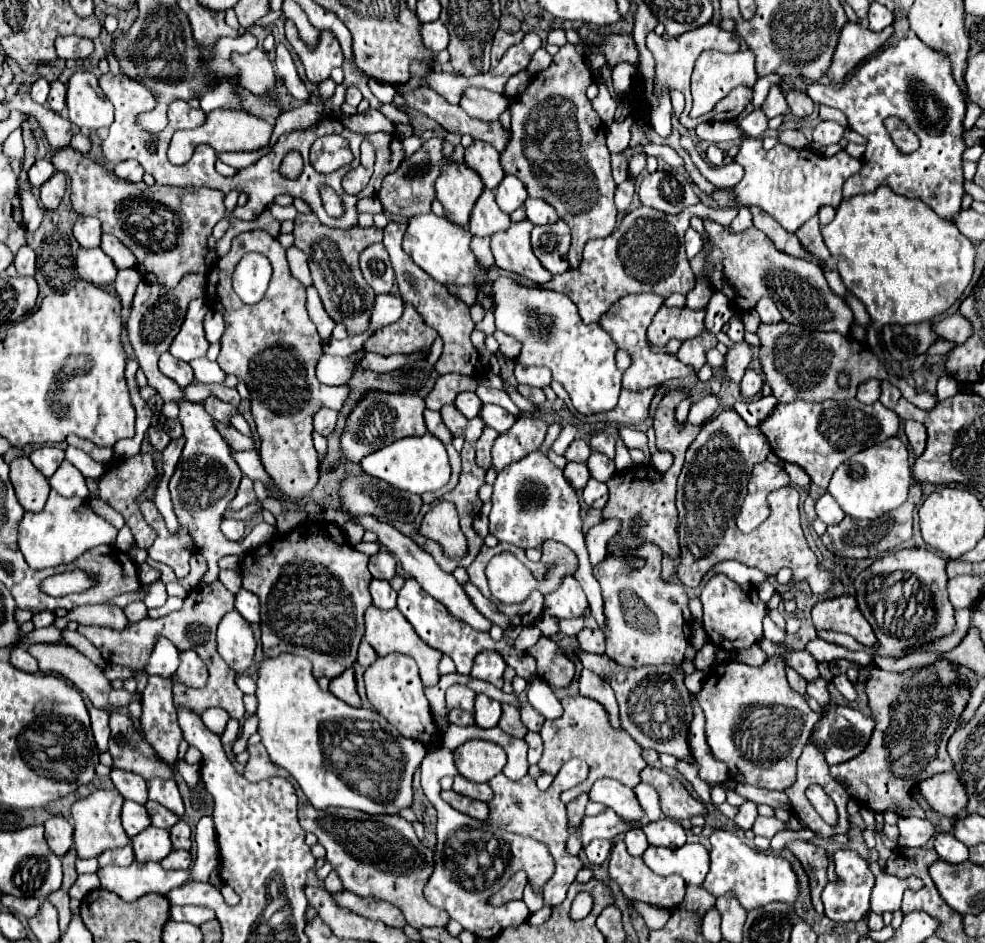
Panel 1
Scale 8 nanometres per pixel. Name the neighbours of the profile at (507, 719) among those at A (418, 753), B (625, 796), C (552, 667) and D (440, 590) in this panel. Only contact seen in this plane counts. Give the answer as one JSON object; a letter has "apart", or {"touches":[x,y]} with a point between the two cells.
{"A":"apart","B":"apart","C":"apart","D":"apart"}

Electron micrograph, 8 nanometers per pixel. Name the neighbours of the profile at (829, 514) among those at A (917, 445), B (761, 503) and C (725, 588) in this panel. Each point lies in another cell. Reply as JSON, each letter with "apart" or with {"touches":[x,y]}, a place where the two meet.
{"A":"apart","B":"apart","C":"apart"}

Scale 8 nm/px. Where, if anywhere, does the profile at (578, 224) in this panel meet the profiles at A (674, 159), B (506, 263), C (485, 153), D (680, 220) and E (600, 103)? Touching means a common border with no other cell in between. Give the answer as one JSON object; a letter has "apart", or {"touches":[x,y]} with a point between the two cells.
{"A":"apart","B":"apart","C":{"touches":[501,165]},"D":{"touches":[590,240]},"E":{"touches":[597,114]}}

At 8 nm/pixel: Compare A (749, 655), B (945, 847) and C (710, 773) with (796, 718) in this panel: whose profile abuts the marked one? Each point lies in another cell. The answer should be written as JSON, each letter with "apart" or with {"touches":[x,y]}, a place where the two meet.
{"A":{"touches":[755,666]},"B":"apart","C":{"touches":[707,741]}}

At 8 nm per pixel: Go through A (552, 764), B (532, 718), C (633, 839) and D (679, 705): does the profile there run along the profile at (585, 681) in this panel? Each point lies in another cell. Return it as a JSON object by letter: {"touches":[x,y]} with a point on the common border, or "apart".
{"A":{"touches":[603,706]},"B":"apart","C":"apart","D":{"touches":[611,688]}}

